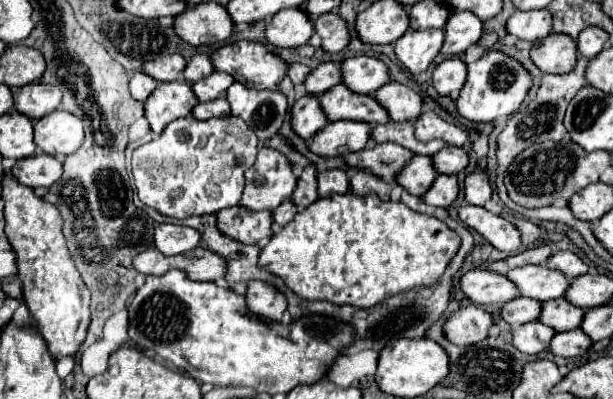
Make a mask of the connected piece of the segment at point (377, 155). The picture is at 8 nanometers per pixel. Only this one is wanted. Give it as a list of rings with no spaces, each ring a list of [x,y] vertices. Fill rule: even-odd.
[[[383,142],[383,144],[367,146],[359,152],[347,154],[345,162],[349,166],[375,172],[377,176],[383,176],[383,180],[389,180],[389,178],[395,180],[413,156],[415,154],[411,150],[407,150],[395,142]]]

